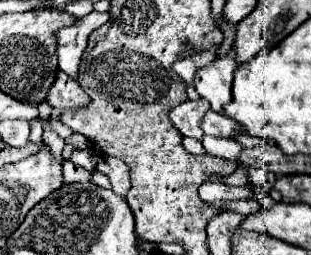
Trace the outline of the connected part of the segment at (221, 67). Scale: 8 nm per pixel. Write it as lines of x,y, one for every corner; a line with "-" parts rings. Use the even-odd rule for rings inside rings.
232,46
224,56
218,54
210,64
198,68
196,72
194,88
212,104
212,110
216,112
222,112
222,106
232,98
232,78
236,66
238,62

